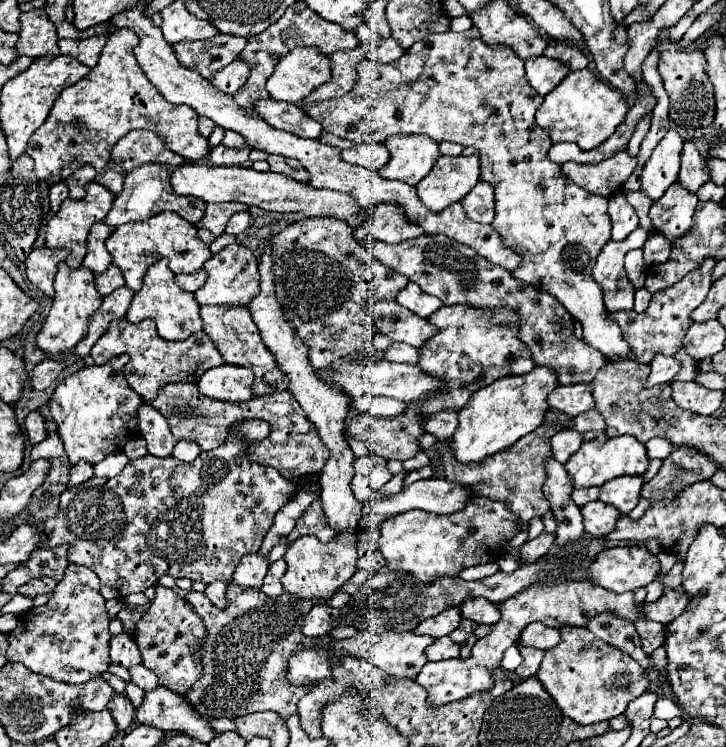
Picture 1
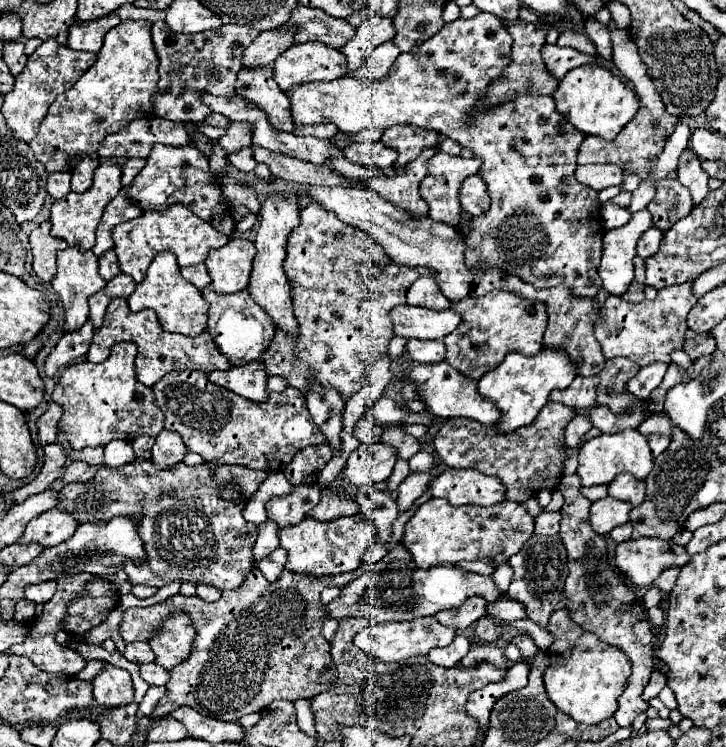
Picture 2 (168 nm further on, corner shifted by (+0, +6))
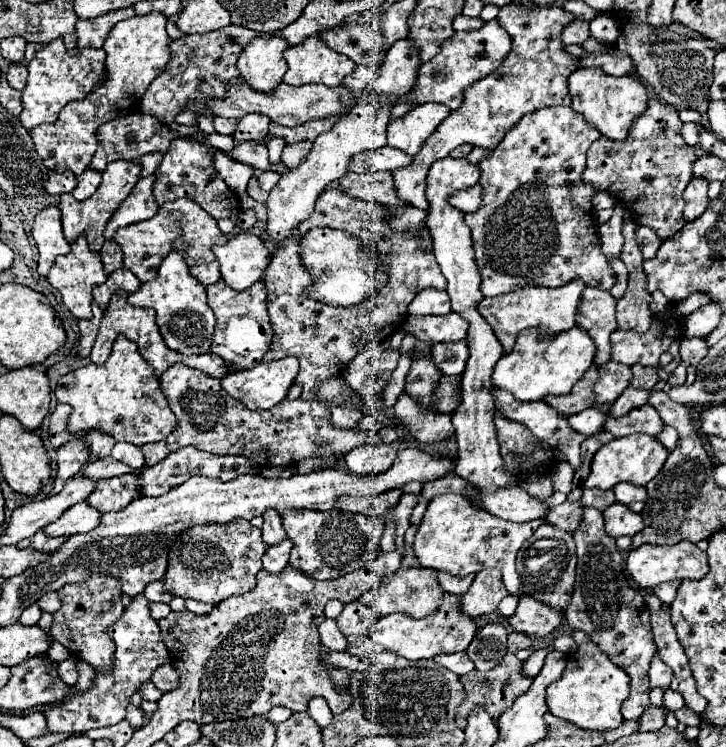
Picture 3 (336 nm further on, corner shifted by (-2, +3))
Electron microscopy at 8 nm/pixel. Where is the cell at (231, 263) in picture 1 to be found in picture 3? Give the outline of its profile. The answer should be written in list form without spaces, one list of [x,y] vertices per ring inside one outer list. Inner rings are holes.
[[[240,232],[224,246],[214,246],[212,252],[220,264],[222,280],[236,292],[258,282],[270,262],[264,242],[250,232]]]

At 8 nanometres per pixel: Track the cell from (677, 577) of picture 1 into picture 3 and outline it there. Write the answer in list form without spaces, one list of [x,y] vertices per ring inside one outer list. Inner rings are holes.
[[[674,580],[674,582],[666,582],[666,584],[662,584],[662,586],[656,586],[656,588],[654,588],[654,594],[656,594],[664,604],[670,604],[670,602],[676,598],[676,590],[678,590],[678,586],[680,586],[678,580]]]

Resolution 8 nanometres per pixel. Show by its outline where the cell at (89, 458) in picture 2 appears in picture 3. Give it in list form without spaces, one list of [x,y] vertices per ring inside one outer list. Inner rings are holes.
[[[96,430],[88,432],[88,434],[86,434],[82,440],[84,440],[84,442],[88,442],[90,454],[92,454],[94,458],[106,458],[106,456],[110,454],[112,446],[116,444],[116,442],[114,442],[114,438],[110,438],[108,434],[96,432]]]

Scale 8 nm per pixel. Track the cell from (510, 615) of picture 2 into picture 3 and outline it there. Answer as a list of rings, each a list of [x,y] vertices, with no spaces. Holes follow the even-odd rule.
[[[522,596],[516,612],[508,618],[512,630],[528,634],[528,636],[546,636],[550,634],[562,620],[560,610],[550,610],[550,606],[542,606],[542,602]]]

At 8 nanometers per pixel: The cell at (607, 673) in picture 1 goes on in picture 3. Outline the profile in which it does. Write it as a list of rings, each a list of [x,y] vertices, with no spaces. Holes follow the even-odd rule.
[[[574,630],[572,638],[576,640],[578,650],[568,656],[562,678],[552,682],[546,690],[550,712],[584,730],[618,728],[622,722],[620,706],[628,698],[630,676],[620,666],[616,666],[584,632]]]

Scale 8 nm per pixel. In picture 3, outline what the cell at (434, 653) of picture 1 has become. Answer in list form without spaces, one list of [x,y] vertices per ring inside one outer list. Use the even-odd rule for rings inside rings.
[[[466,652],[438,654],[438,656],[434,656],[434,660],[436,660],[440,666],[444,666],[444,668],[452,670],[452,672],[454,672],[454,674],[458,674],[458,676],[464,676],[464,674],[468,674],[468,672],[472,672],[472,670],[474,670],[474,664],[472,664],[472,660],[468,658],[468,654],[466,654]]]

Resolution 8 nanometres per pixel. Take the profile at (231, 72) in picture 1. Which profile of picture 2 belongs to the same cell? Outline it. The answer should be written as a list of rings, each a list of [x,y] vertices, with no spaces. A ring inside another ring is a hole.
[[[296,27],[290,29],[276,29],[276,31],[262,31],[244,51],[242,65],[244,67],[266,67],[276,61],[288,47],[294,43]]]

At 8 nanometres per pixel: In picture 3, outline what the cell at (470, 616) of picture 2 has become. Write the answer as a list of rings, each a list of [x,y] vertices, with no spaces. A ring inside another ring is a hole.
[[[482,570],[476,574],[470,590],[462,596],[460,612],[476,620],[490,614],[504,596],[508,596],[508,590],[502,586],[502,576],[498,570]]]

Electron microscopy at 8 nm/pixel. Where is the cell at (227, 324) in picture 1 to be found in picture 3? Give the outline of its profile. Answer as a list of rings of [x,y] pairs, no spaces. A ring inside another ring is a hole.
[[[218,280],[216,284],[208,286],[206,292],[208,292],[208,304],[216,316],[216,332],[214,332],[210,350],[214,354],[220,354],[220,358],[224,358],[228,364],[240,370],[254,368],[256,364],[260,364],[264,354],[270,350],[270,342],[274,338],[272,324],[268,318],[264,282],[258,280],[248,290],[234,292],[222,280]]]

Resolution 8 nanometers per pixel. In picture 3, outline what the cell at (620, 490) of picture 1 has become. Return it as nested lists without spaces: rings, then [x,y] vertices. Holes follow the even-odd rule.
[[[622,482],[618,486],[612,488],[616,494],[616,502],[626,504],[630,510],[634,512],[642,512],[644,504],[646,504],[646,488],[640,486],[630,486],[630,482]]]

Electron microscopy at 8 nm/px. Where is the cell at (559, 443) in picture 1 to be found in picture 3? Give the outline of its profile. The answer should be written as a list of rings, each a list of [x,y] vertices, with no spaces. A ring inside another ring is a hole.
[[[588,408],[580,414],[572,414],[568,416],[568,424],[572,426],[572,430],[584,434],[584,436],[594,436],[602,430],[602,424],[606,420],[606,414],[600,412],[598,408]]]

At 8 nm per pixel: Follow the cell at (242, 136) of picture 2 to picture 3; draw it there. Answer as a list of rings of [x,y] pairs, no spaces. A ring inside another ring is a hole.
[[[246,114],[244,118],[238,120],[238,126],[236,126],[236,132],[232,134],[232,138],[236,142],[246,142],[246,140],[262,142],[268,134],[268,126],[270,126],[270,118],[266,118],[262,114]]]

